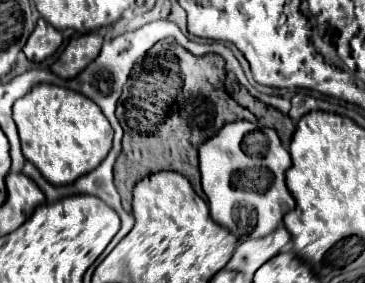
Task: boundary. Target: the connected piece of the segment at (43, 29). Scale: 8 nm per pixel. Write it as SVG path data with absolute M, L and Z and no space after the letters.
M39 18L35 30L31 32L23 52L33 62L43 62L45 58L53 56L57 48L61 46L61 32L55 30L51 24L47 24L43 18Z

